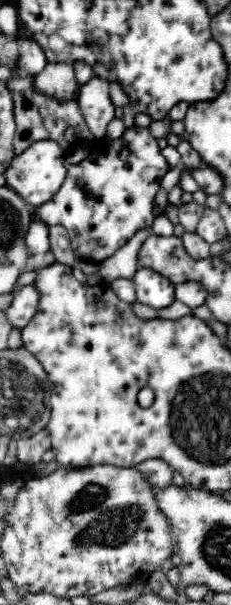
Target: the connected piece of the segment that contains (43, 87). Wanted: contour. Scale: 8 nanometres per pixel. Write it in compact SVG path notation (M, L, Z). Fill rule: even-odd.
M67 61L48 62L45 69L36 77L34 86L42 93L53 95L58 101L76 97L80 87L75 78L74 67Z

